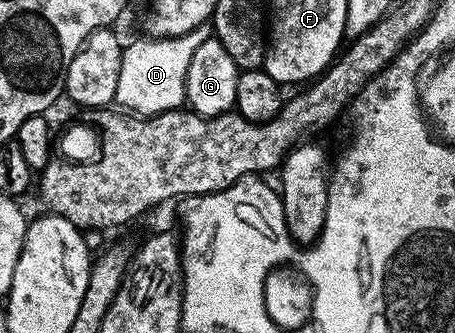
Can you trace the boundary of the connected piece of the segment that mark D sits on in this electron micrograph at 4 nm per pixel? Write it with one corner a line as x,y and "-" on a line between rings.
204,23
196,30
188,30
188,34
134,40
130,45
127,43
122,49
120,82
116,86
115,103
143,117
181,107
186,97
188,62
192,62
192,54
196,54
200,42
211,39
211,36
211,25

